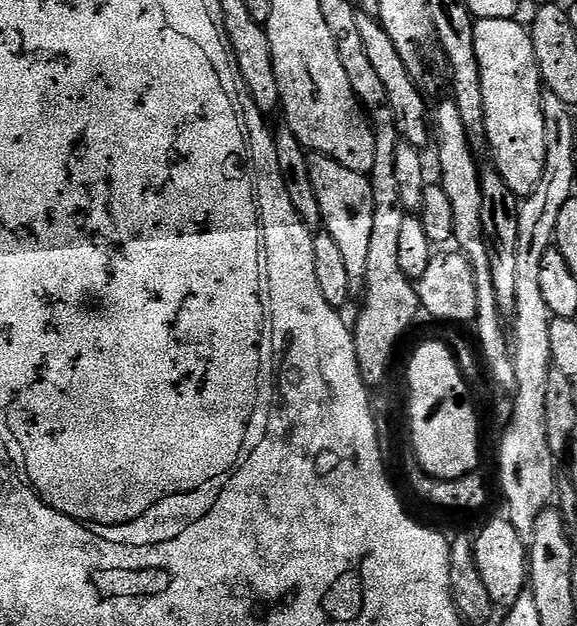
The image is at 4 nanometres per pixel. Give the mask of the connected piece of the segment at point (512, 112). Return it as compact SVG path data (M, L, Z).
M515 18L476 19L473 46L477 50L477 66L481 66L481 94L485 98L486 147L491 148L491 156L495 159L494 171L501 174L505 186L509 186L509 190L513 190L515 196L526 198L531 195L537 182L541 182L541 174L545 170L545 114L541 110L545 89L539 79L539 67L533 54L531 33L524 25L522 28L519 22Z

